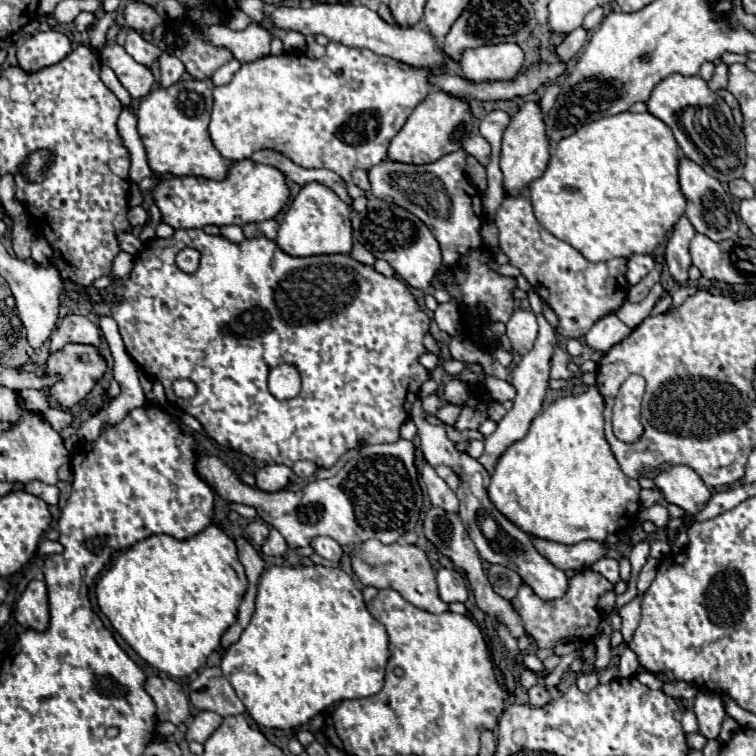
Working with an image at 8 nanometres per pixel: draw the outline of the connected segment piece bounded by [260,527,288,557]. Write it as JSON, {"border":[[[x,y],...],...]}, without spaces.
{"border":[[[272,527],[270,529],[270,535],[268,535],[268,539],[264,541],[264,545],[260,547],[262,549],[262,553],[264,555],[274,555],[274,557],[280,557],[280,555],[284,555],[286,553],[286,549],[288,549],[288,545],[286,545],[286,541],[284,541],[284,537]]]}

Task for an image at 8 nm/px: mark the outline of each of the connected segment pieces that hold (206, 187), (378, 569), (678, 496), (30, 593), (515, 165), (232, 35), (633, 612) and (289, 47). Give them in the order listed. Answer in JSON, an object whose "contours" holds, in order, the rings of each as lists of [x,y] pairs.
{"contours":[[[[250,159],[232,163],[232,173],[224,181],[206,177],[174,177],[156,185],[154,201],[162,213],[162,221],[172,229],[202,229],[206,225],[238,225],[260,223],[274,219],[288,201],[284,175],[270,165],[260,165]]],[[[370,539],[362,545],[358,545],[350,553],[352,571],[358,575],[364,587],[376,587],[376,589],[394,589],[398,591],[406,601],[410,601],[414,607],[420,607],[430,613],[444,613],[448,605],[438,597],[436,587],[436,575],[434,569],[426,557],[426,553],[416,545],[406,543],[378,543],[378,539]]],[[[674,465],[660,471],[654,477],[656,487],[664,493],[668,503],[674,503],[686,511],[686,515],[696,515],[712,497],[712,491],[702,483],[700,475],[688,465]]],[[[30,581],[26,591],[16,603],[16,621],[34,631],[46,631],[50,625],[50,607],[48,607],[48,591],[44,581]]],[[[526,103],[510,121],[508,129],[504,131],[502,139],[502,151],[500,151],[500,169],[504,175],[504,193],[506,195],[518,195],[526,185],[530,185],[534,179],[542,177],[546,171],[550,159],[550,143],[544,135],[544,115],[538,107],[538,103]]],[[[252,23],[244,31],[232,31],[226,25],[214,25],[206,33],[208,41],[218,47],[228,47],[240,63],[266,57],[270,53],[272,33],[258,23]]],[[[636,595],[630,603],[626,603],[626,605],[620,609],[624,641],[630,641],[632,635],[634,635],[634,629],[638,627],[638,621],[640,621],[640,605],[642,605],[642,595]]],[[[288,31],[286,37],[282,39],[282,43],[284,43],[286,53],[304,51],[304,47],[306,47],[306,39],[304,39],[304,35],[298,35],[298,31]]]]}

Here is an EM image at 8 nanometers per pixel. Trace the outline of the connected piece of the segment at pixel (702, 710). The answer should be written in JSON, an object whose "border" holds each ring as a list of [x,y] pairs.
{"border":[[[700,691],[696,695],[694,701],[694,713],[698,717],[698,725],[700,725],[700,733],[706,739],[716,739],[722,727],[722,721],[726,717],[724,711],[724,703],[720,699],[718,693],[704,693]]]}

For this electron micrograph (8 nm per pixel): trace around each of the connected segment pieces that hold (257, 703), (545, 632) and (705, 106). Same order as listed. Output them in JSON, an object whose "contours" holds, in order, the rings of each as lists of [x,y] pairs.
{"contours":[[[[298,565],[270,567],[262,573],[250,625],[242,631],[240,639],[224,651],[220,667],[258,725],[296,729],[338,701],[376,695],[384,683],[388,657],[386,627],[370,615],[362,591],[354,585],[352,577],[338,567]]],[[[586,569],[570,579],[570,587],[562,599],[544,603],[534,595],[534,591],[528,585],[522,583],[522,587],[518,589],[518,595],[512,599],[512,605],[520,613],[526,633],[530,633],[536,639],[538,647],[556,647],[556,643],[564,637],[576,637],[580,641],[592,641],[596,637],[598,625],[602,621],[602,615],[596,603],[598,603],[598,597],[610,589],[612,589],[612,583],[606,577],[602,577],[600,573],[592,569]]],[[[678,73],[666,77],[652,91],[650,99],[646,101],[646,107],[654,117],[662,119],[672,129],[684,155],[698,163],[708,175],[712,175],[724,185],[732,179],[742,177],[746,163],[744,133],[734,123],[730,107],[714,91],[708,89],[702,77],[684,77]]]]}

